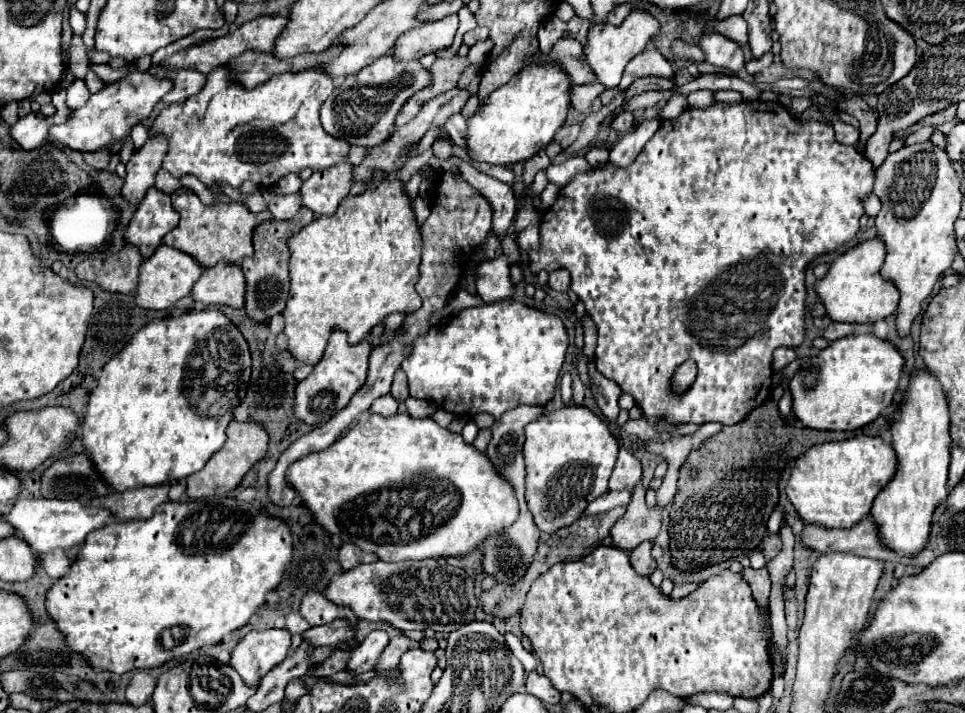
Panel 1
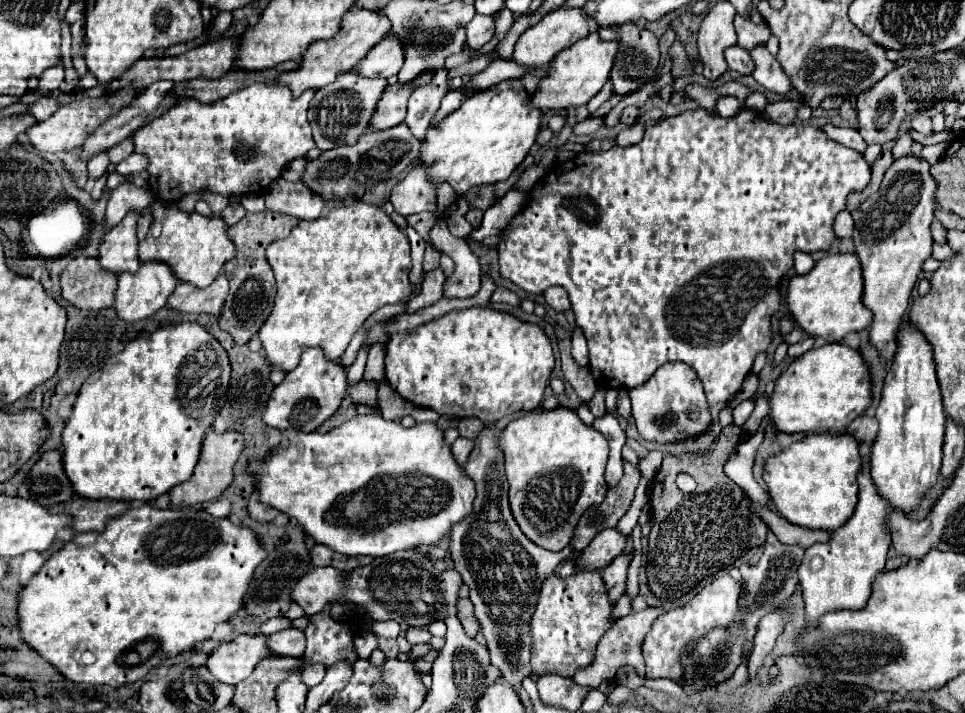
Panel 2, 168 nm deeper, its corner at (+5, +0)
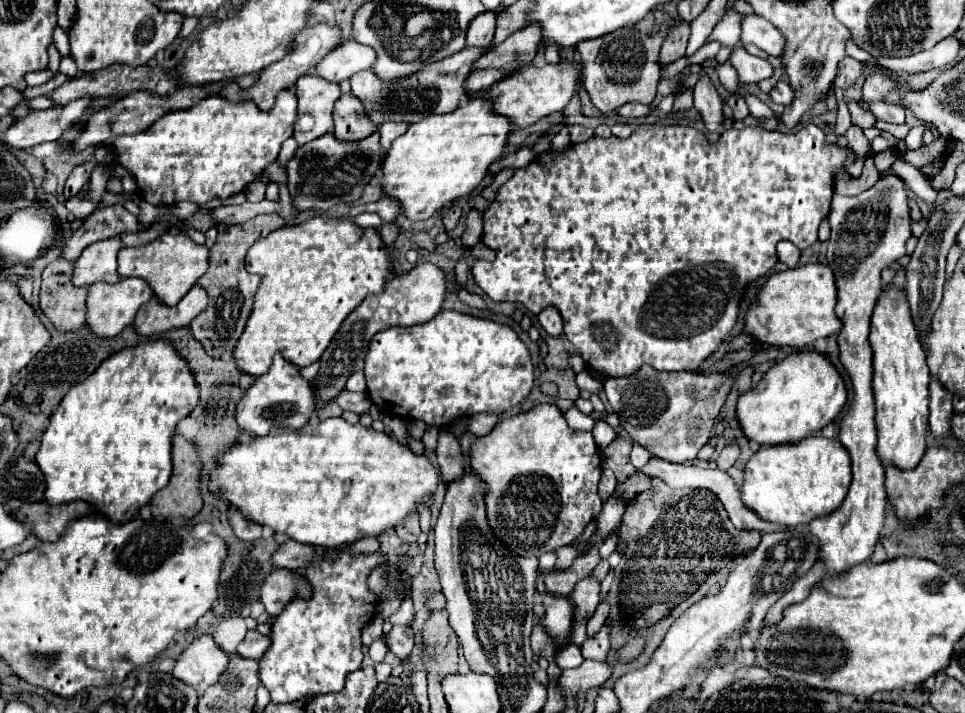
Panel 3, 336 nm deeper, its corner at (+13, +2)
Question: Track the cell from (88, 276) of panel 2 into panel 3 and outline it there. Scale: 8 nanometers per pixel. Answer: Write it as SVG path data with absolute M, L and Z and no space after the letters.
M58 258L42 272L40 308L58 330L78 330L86 322L86 286L72 284L74 262Z

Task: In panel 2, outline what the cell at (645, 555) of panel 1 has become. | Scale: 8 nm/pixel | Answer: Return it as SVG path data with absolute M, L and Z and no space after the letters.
M618 556L610 566L604 568L602 572L602 580L606 584L608 590L608 600L612 604L618 602L618 598L624 594L626 588L626 570L628 570L630 558L628 556Z

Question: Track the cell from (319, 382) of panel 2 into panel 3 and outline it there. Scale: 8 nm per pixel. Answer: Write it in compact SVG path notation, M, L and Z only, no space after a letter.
M282 354L274 356L270 370L256 378L254 386L246 390L244 398L236 406L238 426L256 436L266 436L274 428L302 430L312 414L314 414L314 390L310 390L310 382L302 378L300 368L294 366L292 362L286 362Z

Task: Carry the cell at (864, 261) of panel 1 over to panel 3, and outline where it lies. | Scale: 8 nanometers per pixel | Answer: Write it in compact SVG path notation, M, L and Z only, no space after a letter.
M818 262L776 272L760 288L756 304L748 308L746 332L754 334L762 344L772 344L778 348L808 348L814 340L838 334L838 330L842 330L842 322L838 322L834 314L836 300L838 288L834 286L834 274L828 264Z

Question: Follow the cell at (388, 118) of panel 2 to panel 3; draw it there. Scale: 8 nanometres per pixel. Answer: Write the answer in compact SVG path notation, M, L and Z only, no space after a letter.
M342 94L334 108L334 132L342 140L360 140L374 134L378 126L364 110L364 102L358 102L352 94Z

